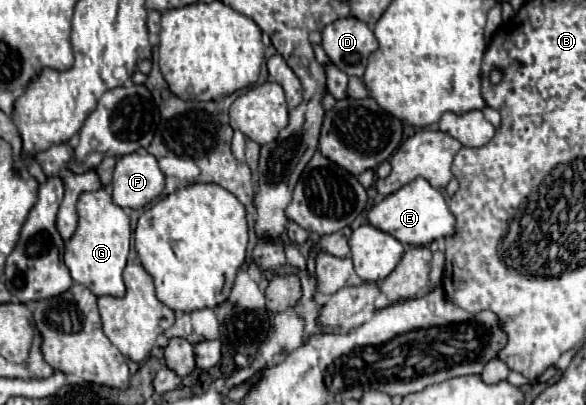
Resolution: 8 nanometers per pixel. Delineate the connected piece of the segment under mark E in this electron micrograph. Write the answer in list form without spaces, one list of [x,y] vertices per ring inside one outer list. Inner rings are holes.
[[[416,178],[410,184],[402,186],[398,192],[386,196],[368,212],[368,222],[384,232],[390,232],[404,244],[410,246],[428,246],[438,238],[456,234],[456,218],[450,212],[440,190],[432,188],[426,178]]]

